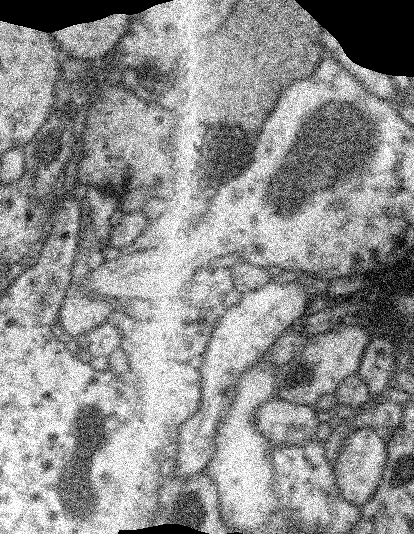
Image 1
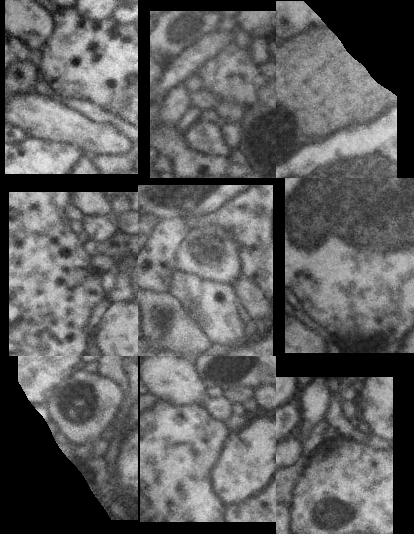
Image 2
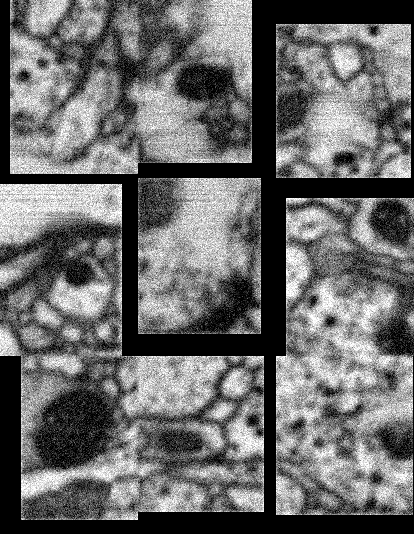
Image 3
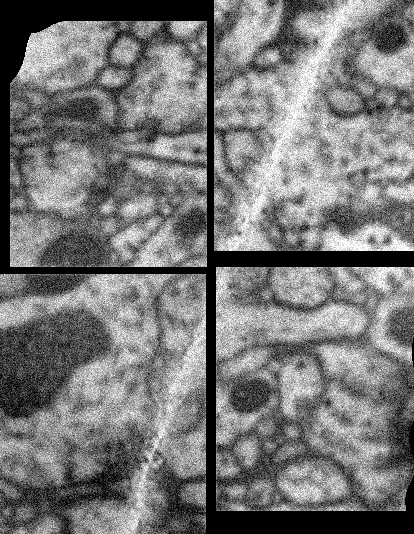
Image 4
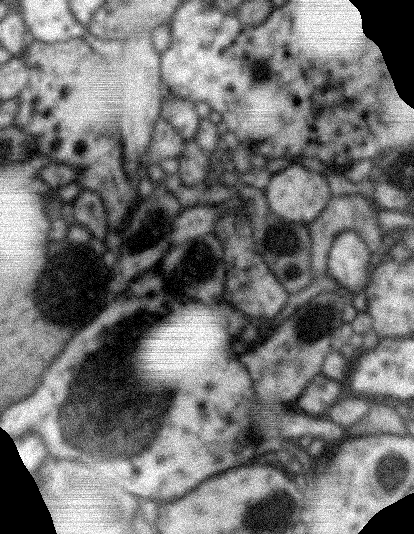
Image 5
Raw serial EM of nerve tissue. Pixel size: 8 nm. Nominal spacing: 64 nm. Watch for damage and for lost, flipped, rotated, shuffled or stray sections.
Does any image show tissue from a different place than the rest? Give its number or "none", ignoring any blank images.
none

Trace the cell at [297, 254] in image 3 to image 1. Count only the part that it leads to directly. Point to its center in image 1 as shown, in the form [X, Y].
[282, 422]

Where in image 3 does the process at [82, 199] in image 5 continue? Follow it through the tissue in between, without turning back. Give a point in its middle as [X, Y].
[133, 372]

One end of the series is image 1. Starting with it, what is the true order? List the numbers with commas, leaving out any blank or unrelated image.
1, 4, 3, 2, 5

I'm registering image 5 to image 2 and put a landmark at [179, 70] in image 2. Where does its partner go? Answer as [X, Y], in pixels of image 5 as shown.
[38, 163]

